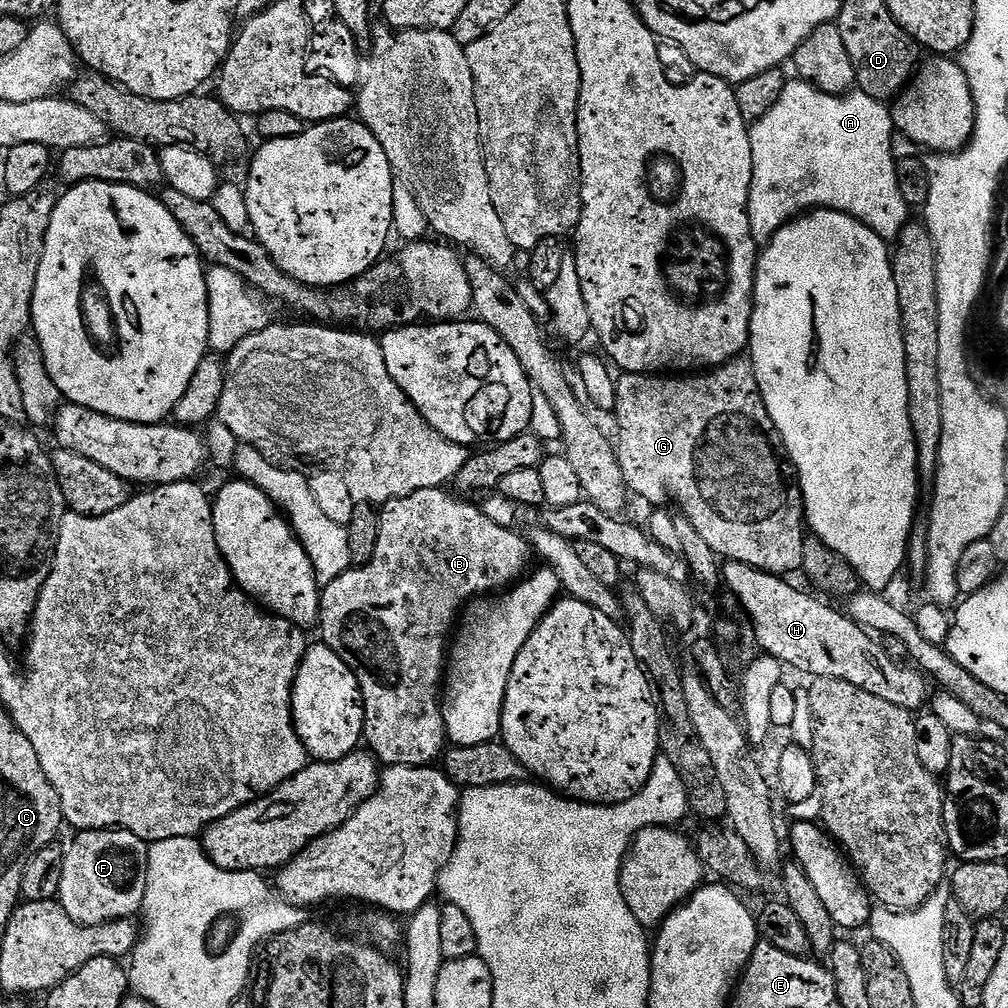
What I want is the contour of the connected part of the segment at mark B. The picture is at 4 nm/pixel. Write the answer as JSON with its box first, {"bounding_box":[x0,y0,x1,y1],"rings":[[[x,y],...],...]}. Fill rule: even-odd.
{"bounding_box":[318,488,530,768],"rings":[[[444,488],[418,490],[409,496],[384,503],[379,509],[380,529],[376,532],[376,549],[373,550],[368,564],[362,565],[361,568],[359,566],[349,568],[341,576],[334,578],[334,582],[323,585],[320,593],[318,629],[320,628],[321,634],[324,635],[321,636],[323,643],[327,644],[330,650],[334,650],[334,654],[338,654],[338,658],[342,658],[342,662],[346,662],[346,666],[350,666],[350,670],[358,678],[358,686],[362,690],[364,699],[362,740],[367,751],[371,752],[384,766],[397,764],[411,768],[427,768],[435,765],[443,757],[446,751],[446,733],[442,711],[442,681],[446,676],[446,641],[453,635],[454,625],[465,605],[477,598],[499,593],[513,582],[519,581],[525,575],[524,567],[528,564],[528,556],[530,557],[530,545],[523,535],[519,536],[519,531],[498,526],[498,522],[490,522],[490,518],[486,518],[483,507],[476,505],[475,508],[474,505],[464,501],[467,499],[457,498],[451,491],[449,492]]]}

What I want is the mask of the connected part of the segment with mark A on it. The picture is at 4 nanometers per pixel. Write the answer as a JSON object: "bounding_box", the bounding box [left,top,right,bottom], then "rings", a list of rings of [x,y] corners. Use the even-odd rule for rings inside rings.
{"bounding_box":[748,78,910,245],"rings":[[[796,78],[782,90],[774,110],[751,125],[748,137],[752,151],[752,185],[748,195],[750,230],[757,245],[767,245],[772,235],[801,214],[818,208],[853,216],[870,226],[886,242],[895,242],[900,231],[910,223],[910,209],[902,190],[898,190],[896,160],[891,152],[893,134],[889,105],[853,90],[842,96],[831,96],[813,84]]]}

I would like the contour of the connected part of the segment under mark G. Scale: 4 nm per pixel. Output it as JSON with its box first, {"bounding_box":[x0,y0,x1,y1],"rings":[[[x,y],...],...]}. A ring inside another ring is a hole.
{"bounding_box":[614,358,806,577],"rings":[[[737,358],[728,361],[727,364],[721,364],[718,368],[713,368],[711,370],[705,371],[703,373],[705,376],[688,376],[685,380],[663,380],[665,377],[660,374],[641,374],[638,372],[629,372],[627,374],[621,375],[616,381],[616,410],[614,413],[614,419],[616,419],[616,428],[620,431],[620,441],[615,441],[615,449],[617,460],[620,463],[622,474],[624,475],[625,482],[628,483],[629,489],[633,493],[640,492],[643,488],[656,488],[661,484],[674,499],[680,503],[679,511],[686,518],[690,518],[690,522],[694,526],[694,530],[698,530],[698,534],[702,534],[702,538],[706,538],[707,544],[710,545],[710,550],[714,550],[716,555],[723,558],[725,561],[733,560],[734,562],[746,562],[746,566],[754,566],[758,570],[763,572],[772,572],[776,576],[787,577],[788,572],[797,571],[798,568],[798,558],[802,554],[804,549],[804,541],[806,539],[806,521],[804,518],[804,496],[800,493],[800,482],[793,469],[791,460],[788,459],[788,453],[784,451],[784,443],[780,437],[780,431],[774,426],[774,422],[770,418],[770,414],[766,410],[764,405],[764,399],[760,393],[760,387],[756,381],[756,371],[752,365],[751,359],[748,358]]]}

